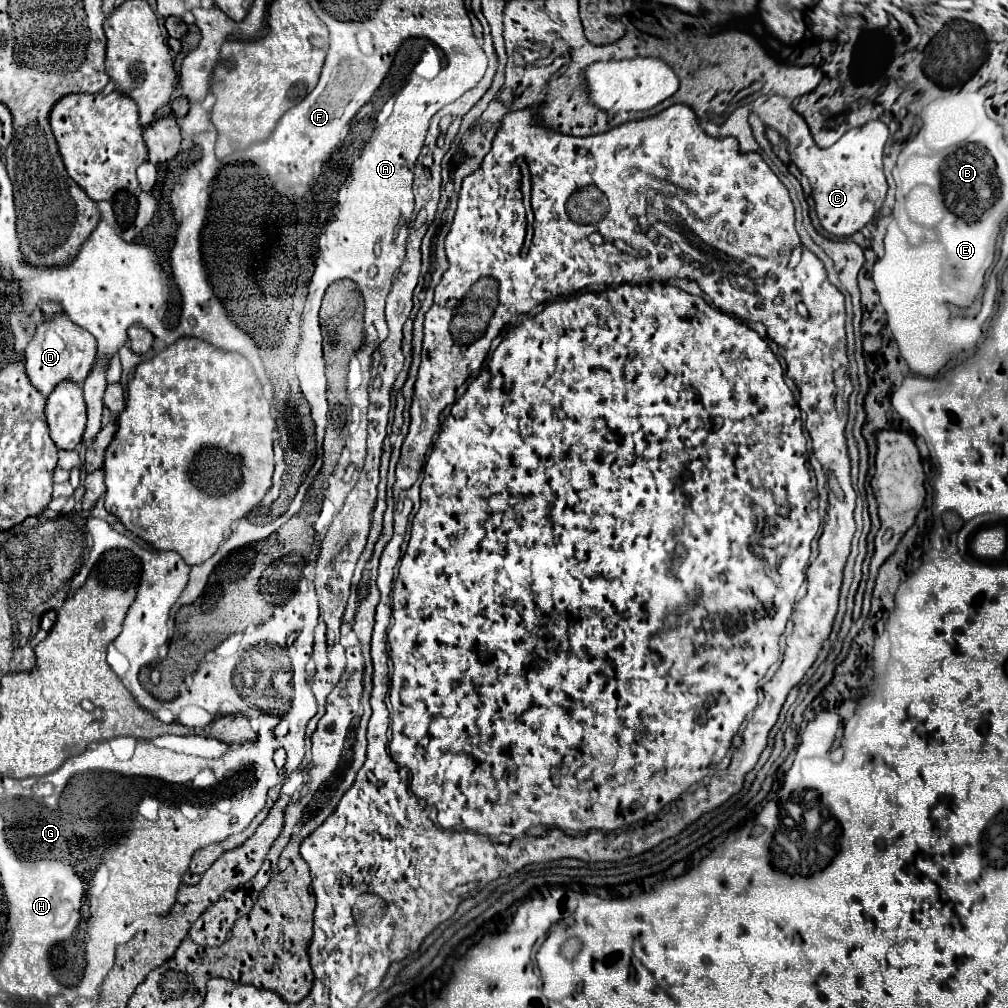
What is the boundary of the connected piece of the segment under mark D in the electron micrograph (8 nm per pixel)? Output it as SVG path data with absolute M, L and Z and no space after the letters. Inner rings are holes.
M67 314L45 316L43 322L35 326L35 334L27 344L27 350L23 350L25 372L29 376L29 382L43 396L47 396L55 388L55 384L59 384L65 378L83 382L93 368L95 354L97 354L95 338L77 324L71 324L71 320L67 320Z

